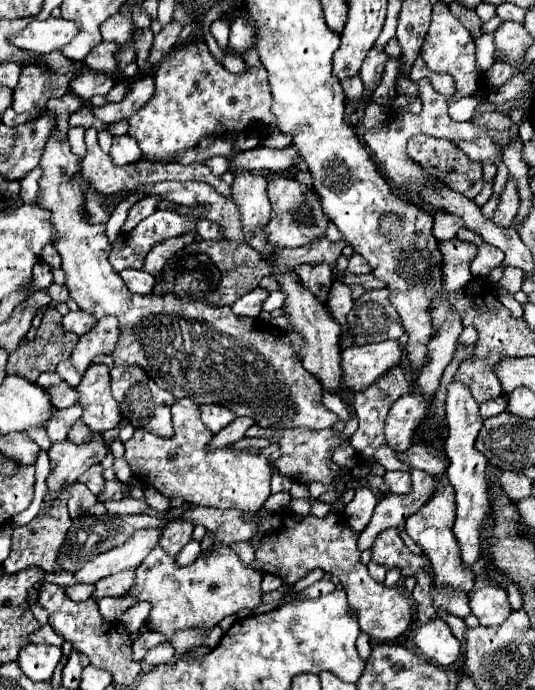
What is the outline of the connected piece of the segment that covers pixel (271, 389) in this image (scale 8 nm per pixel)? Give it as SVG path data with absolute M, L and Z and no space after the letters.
M52 128L52 136L44 146L40 158L42 178L38 188L40 208L50 212L50 222L54 226L54 248L62 258L62 270L66 274L66 286L70 288L70 298L78 302L78 306L92 314L96 320L104 316L116 316L120 322L120 342L112 352L116 366L138 366L142 368L156 384L168 392L176 400L190 398L196 404L220 404L232 410L236 416L248 416L256 426L264 428L308 428L322 430L334 426L340 418L322 406L322 386L310 376L294 354L292 342L284 330L264 320L248 320L236 316L232 306L212 306L204 300L196 300L194 296L176 298L172 294L132 294L128 292L124 280L112 264L108 262L110 242L106 238L106 226L90 224L88 214L84 214L84 192L76 180L80 174L80 158L70 152L70 144L66 136Z

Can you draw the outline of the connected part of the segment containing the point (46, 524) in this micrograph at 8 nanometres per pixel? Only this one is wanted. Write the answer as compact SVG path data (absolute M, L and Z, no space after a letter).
M64 490L64 492L60 492L60 496L56 496L56 500L52 500L52 504L48 506L48 512L38 512L38 516L30 524L14 528L12 550L10 550L10 556L2 564L8 574L16 574L16 572L20 572L24 568L32 568L32 566L38 566L44 572L54 572L54 574L62 572L62 568L56 562L56 554L58 554L58 550L66 538L66 532L72 524L70 516L68 516L66 502L68 502L68 492Z

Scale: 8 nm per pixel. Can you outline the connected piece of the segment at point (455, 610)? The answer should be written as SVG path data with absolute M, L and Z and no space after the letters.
M432 582L432 600L434 600L434 608L444 608L446 612L464 618L470 614L470 606L468 606L468 596L464 592L436 592L436 584Z

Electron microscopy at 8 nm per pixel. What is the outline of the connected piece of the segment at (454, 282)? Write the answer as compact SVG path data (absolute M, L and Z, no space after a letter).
M452 238L446 242L440 242L440 250L444 254L444 266L442 266L444 292L450 294L472 280L470 262L476 256L476 244Z

